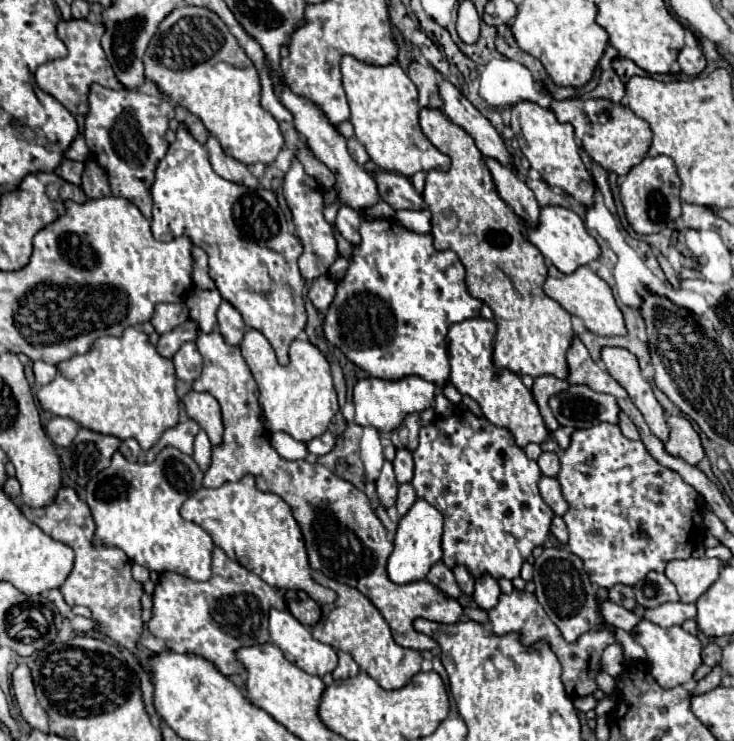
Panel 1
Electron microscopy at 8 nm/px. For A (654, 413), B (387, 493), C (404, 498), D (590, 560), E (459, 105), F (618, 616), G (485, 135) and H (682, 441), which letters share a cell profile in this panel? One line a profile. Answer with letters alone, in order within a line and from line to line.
A
B
C
D
E G
F
H

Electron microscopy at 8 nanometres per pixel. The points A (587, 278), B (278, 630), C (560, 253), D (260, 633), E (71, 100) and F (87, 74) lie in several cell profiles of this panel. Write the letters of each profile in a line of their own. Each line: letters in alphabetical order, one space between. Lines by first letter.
A
B
C
D
E F

